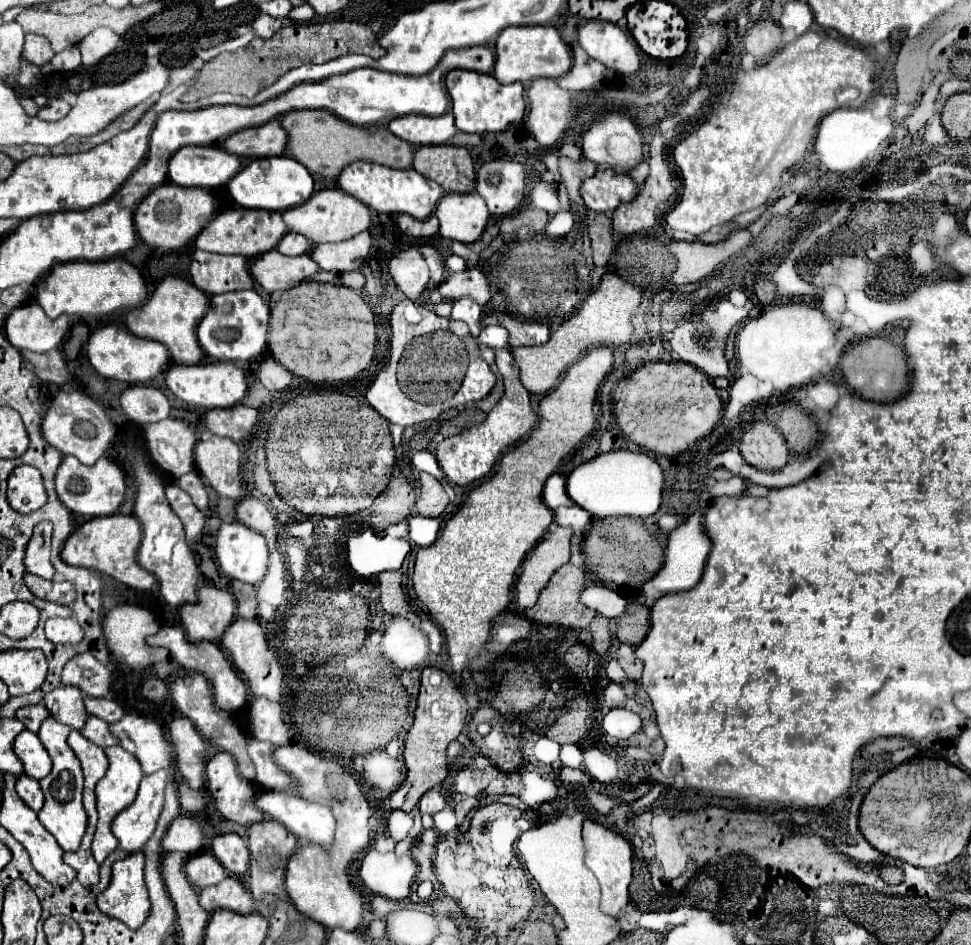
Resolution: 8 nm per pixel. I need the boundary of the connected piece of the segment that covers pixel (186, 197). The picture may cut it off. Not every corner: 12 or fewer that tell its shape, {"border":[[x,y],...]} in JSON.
{"border":[[161,184],[137,206],[145,244],[175,250],[213,220],[209,190]]}

